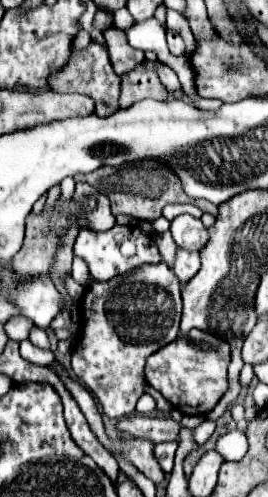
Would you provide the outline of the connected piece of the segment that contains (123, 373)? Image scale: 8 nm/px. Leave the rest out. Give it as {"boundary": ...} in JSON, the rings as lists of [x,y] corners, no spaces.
{"boundary":[[[166,262],[144,264],[124,276],[114,276],[114,280],[106,282],[92,280],[92,284],[86,288],[80,300],[80,330],[72,348],[72,370],[76,378],[98,398],[102,412],[108,418],[122,418],[134,414],[136,402],[144,394],[146,386],[144,362],[152,352],[176,340],[180,314],[180,280]]]}

